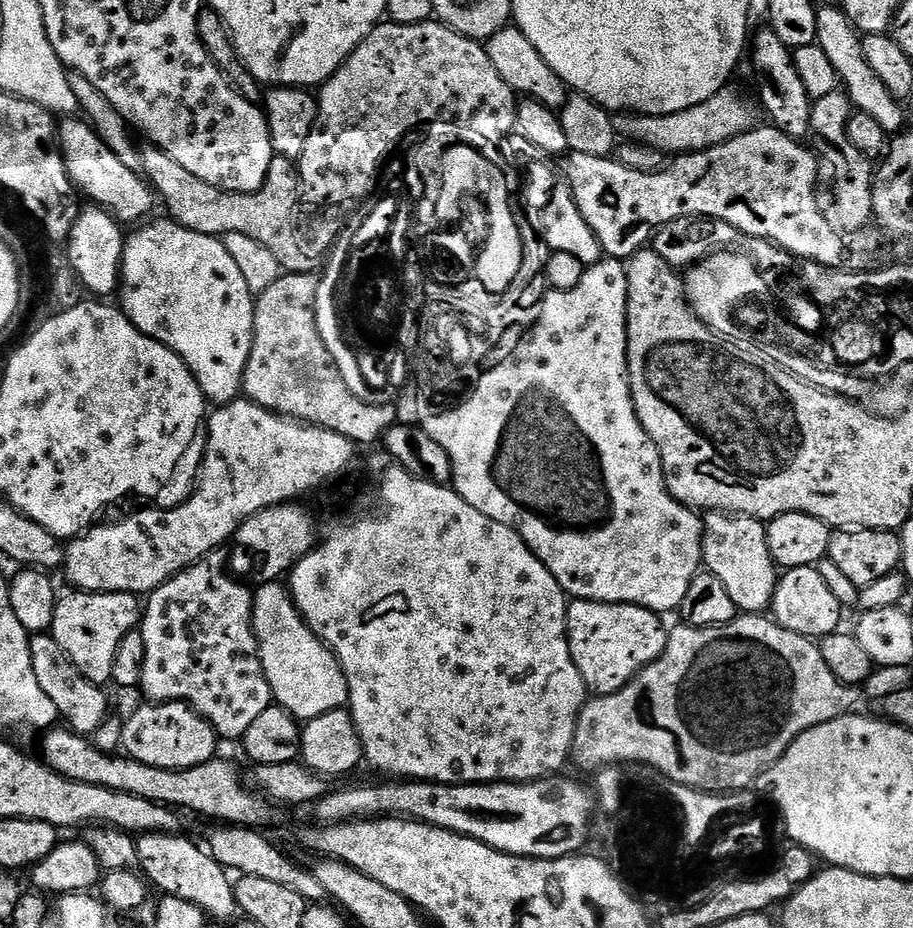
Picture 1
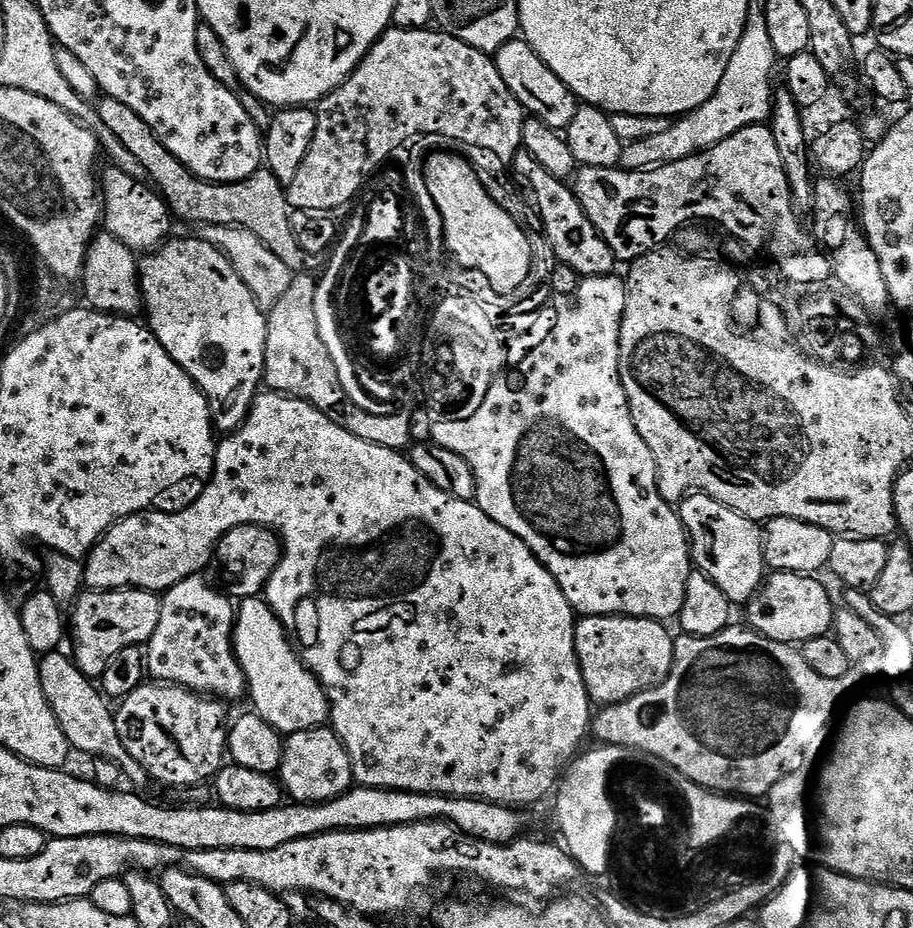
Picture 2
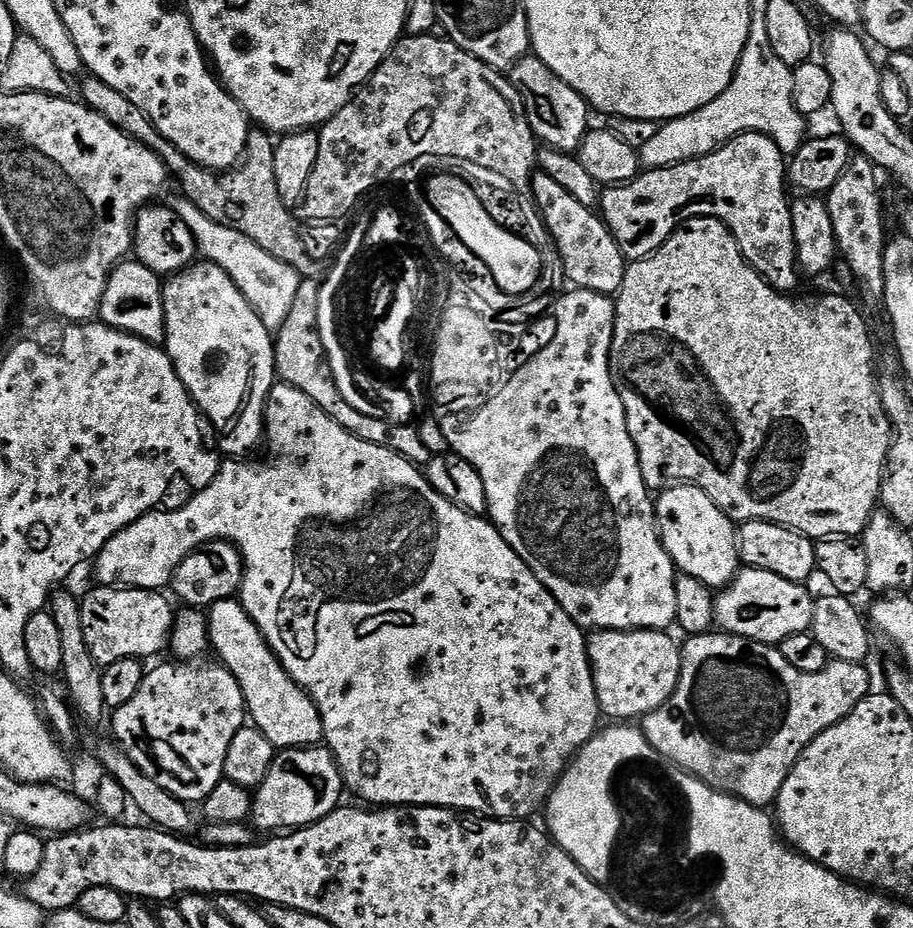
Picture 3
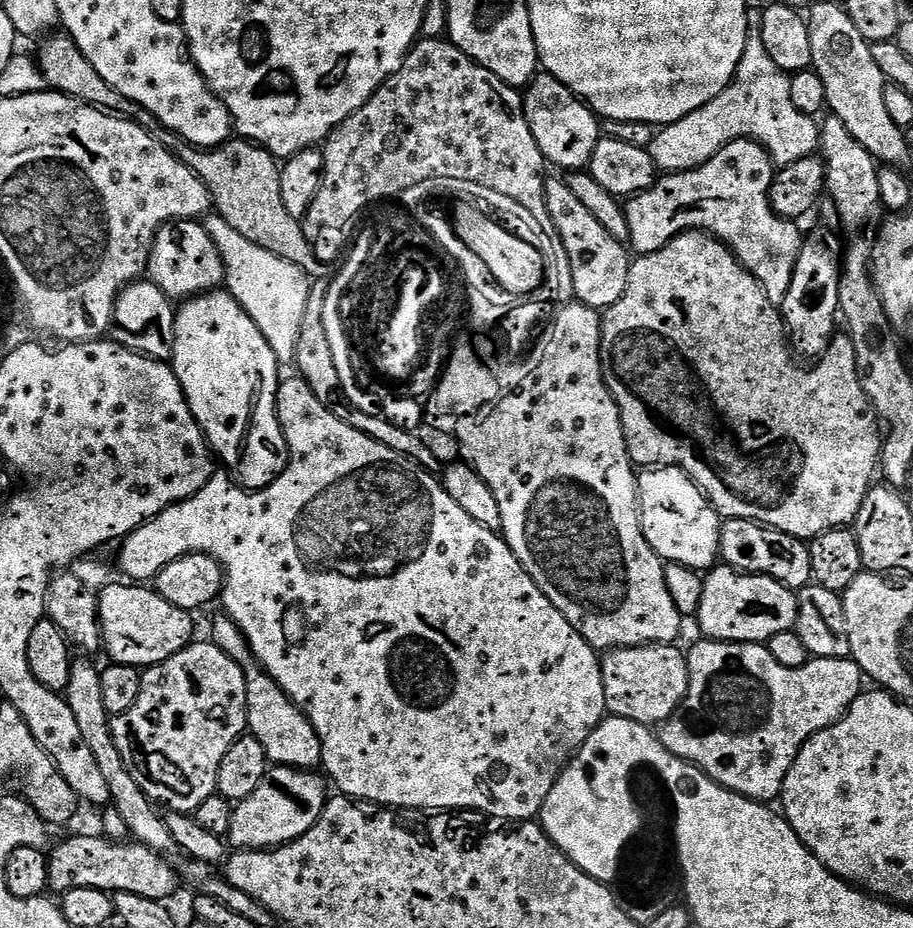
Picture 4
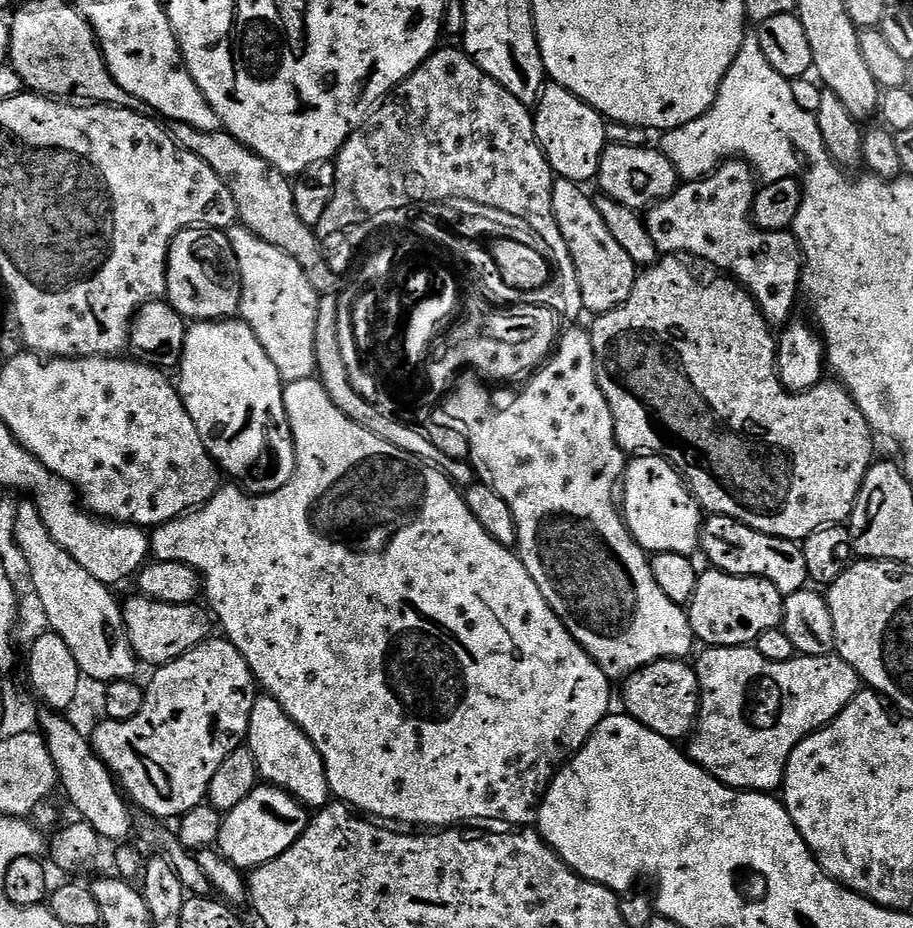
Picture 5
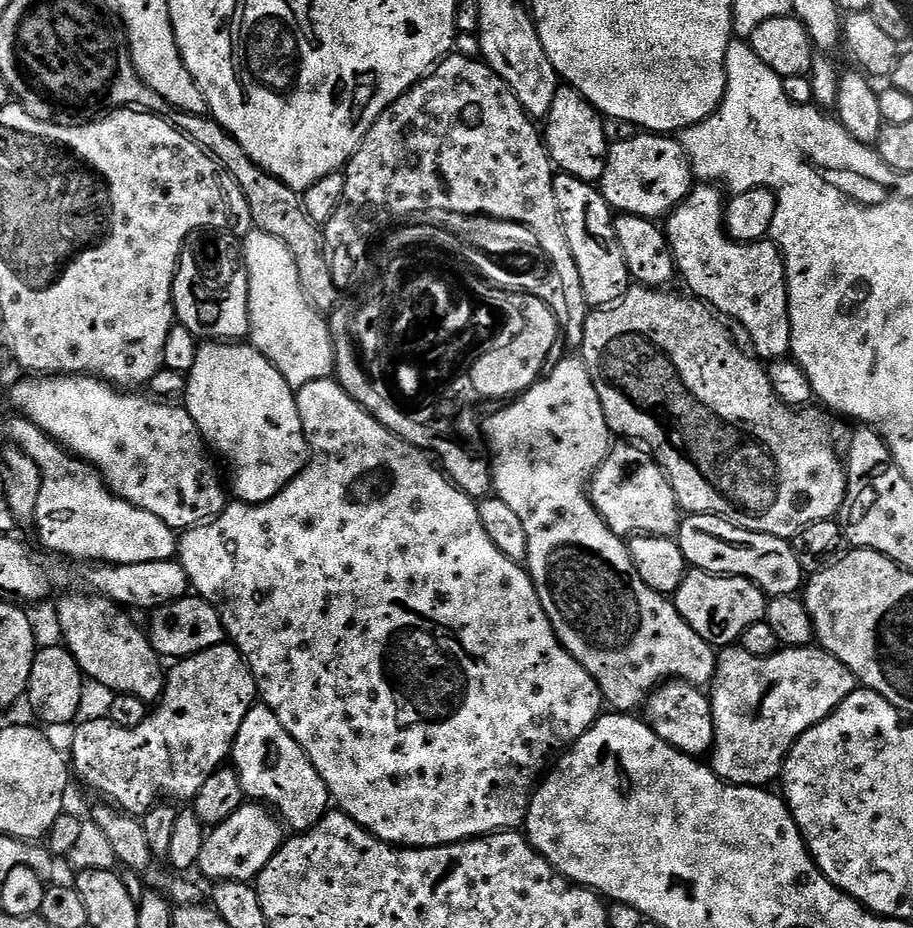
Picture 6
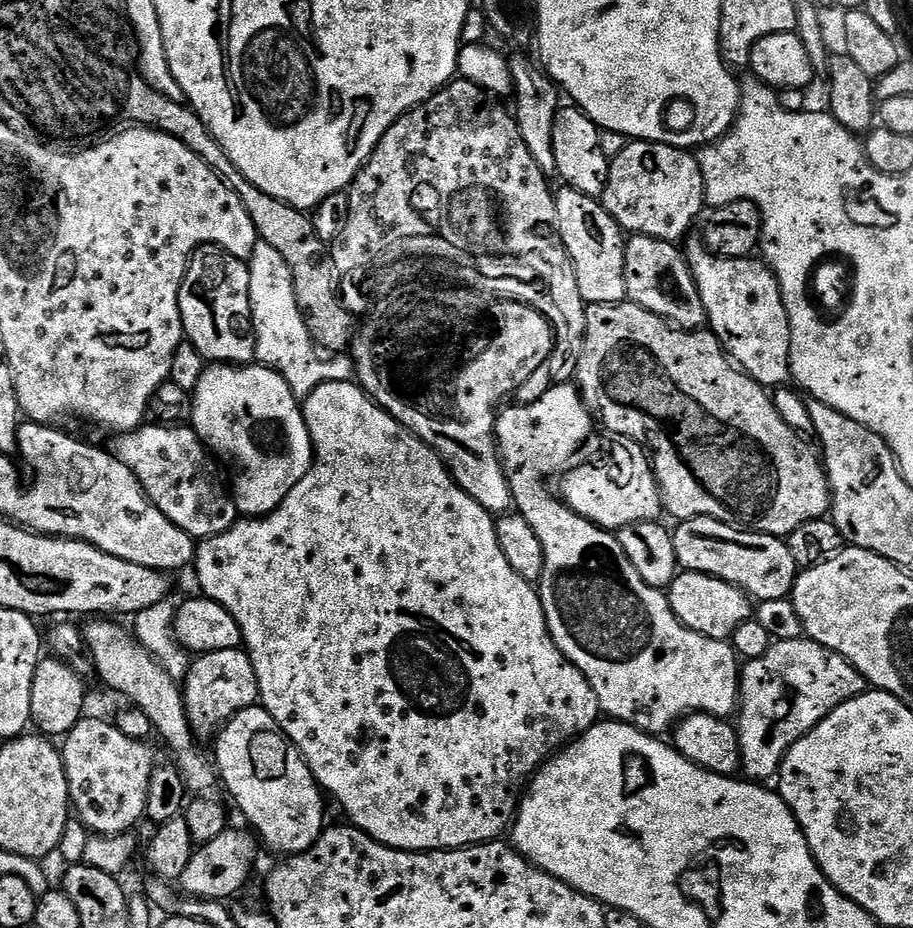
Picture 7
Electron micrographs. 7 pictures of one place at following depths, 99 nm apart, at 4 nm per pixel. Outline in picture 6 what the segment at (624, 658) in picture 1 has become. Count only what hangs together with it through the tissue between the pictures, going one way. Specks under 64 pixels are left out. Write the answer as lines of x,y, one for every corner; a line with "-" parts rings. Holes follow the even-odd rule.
669,680
652,689
647,701
646,723
670,746
688,756
704,758
716,743
716,726
712,713
712,701
703,687
688,684
684,680

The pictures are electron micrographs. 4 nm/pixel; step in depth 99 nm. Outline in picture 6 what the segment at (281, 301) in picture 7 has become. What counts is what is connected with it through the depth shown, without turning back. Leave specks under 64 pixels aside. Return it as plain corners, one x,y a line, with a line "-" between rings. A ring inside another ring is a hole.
253,230
243,237
242,259
248,275
252,347
271,362
294,390
310,382
329,379
334,372
332,335
328,333
327,319
312,307
302,290
294,254
274,234

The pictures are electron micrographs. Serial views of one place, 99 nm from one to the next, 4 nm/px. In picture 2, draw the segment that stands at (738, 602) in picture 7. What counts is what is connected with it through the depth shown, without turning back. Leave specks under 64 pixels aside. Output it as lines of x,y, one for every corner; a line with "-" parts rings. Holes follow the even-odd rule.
772,572
760,586
760,591
747,601
748,608
747,627
752,631
770,638
774,642
799,646
805,644
810,638
829,635
832,626
834,607
828,592
816,581
817,577
803,572

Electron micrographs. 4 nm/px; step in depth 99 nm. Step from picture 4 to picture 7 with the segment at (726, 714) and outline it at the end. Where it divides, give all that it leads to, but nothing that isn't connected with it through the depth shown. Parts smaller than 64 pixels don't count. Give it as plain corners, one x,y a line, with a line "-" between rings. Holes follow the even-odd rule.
801,638
799,640
777,640
773,643
770,650
766,650
766,654
762,654
762,658
757,660
749,660
743,665
740,674
740,698
738,701
738,717
740,721
735,721
734,727
736,736
740,740
740,762
742,772
749,781
752,782
768,782
768,780
777,775
780,771
780,764
784,761
784,755
789,748
794,746
794,742
798,742
808,733
814,726
818,726
818,722
822,722
831,714
839,704
845,704
847,700
852,700
855,696
861,696
866,690
866,681
862,673
853,666
849,660
844,660
837,652
829,652
821,644
815,644
810,639

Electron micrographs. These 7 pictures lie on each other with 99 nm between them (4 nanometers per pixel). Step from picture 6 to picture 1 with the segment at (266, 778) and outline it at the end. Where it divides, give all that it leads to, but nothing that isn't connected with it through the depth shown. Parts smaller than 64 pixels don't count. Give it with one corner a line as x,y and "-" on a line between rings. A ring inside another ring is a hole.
273,582
260,584
255,589
252,597
252,629
260,646
260,662
266,682
270,684
273,701
291,716
295,716
297,721
307,722
335,708
344,708
348,702
348,683
336,661
336,655
309,630
308,623
292,601
291,591
282,585
283,583

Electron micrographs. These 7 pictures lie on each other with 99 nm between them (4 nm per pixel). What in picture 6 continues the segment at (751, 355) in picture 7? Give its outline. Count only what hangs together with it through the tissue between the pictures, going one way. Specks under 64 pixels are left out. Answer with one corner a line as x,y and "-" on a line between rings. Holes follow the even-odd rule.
696,186
687,199
677,207
666,220
668,249
676,263
679,279
688,283
687,291
695,299
703,300
713,312
721,317
729,316
744,327
746,335
756,347
755,355
764,362
775,362
789,355
792,347
792,331
788,317
788,275
784,256
780,249
765,238
758,244
737,244
728,237
724,226
726,209
725,197
720,197
721,189
716,186

